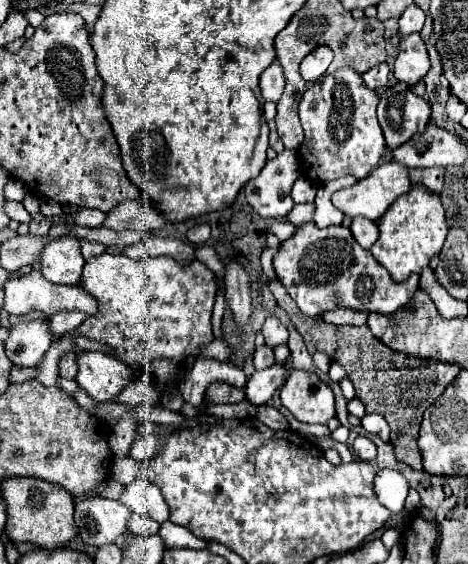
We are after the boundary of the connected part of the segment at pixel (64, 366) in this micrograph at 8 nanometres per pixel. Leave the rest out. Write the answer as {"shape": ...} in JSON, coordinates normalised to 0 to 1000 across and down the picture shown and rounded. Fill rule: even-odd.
{"shape":[[[139,626],[130,637],[126,637],[126,668],[139,668],[139,672],[160,672],[160,626]]]}

